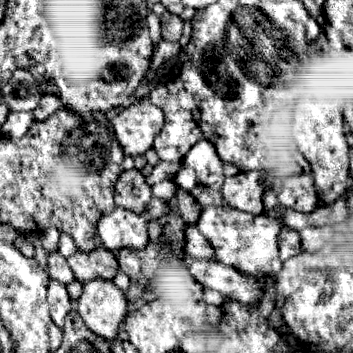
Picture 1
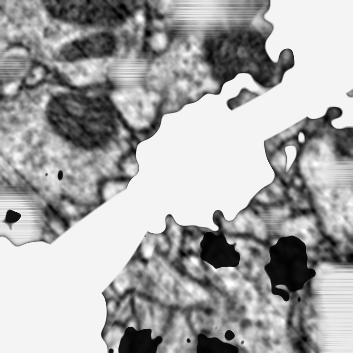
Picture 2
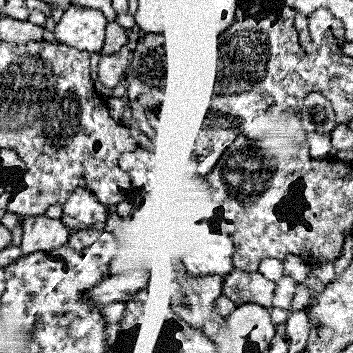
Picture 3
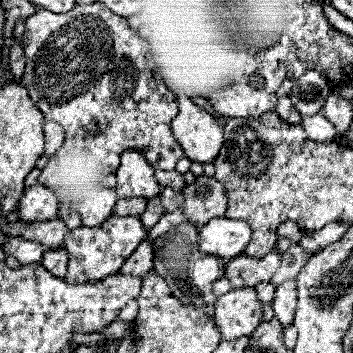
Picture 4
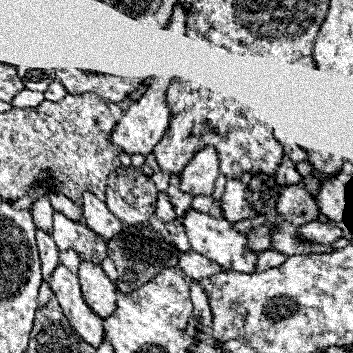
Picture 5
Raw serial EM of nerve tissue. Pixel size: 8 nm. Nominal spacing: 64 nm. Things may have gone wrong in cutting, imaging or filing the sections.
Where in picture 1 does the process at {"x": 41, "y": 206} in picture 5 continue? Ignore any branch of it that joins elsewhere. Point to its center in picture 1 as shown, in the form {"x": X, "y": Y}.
{"x": 58, "y": 270}

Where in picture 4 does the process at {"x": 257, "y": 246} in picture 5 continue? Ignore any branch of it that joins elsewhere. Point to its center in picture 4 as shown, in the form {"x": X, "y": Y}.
{"x": 51, "y": 234}

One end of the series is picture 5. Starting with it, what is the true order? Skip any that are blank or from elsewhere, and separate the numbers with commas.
5, 4, 1, 3, 2

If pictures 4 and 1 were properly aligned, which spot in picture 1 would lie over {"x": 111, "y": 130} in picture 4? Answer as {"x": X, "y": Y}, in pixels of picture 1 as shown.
{"x": 225, "y": 118}

